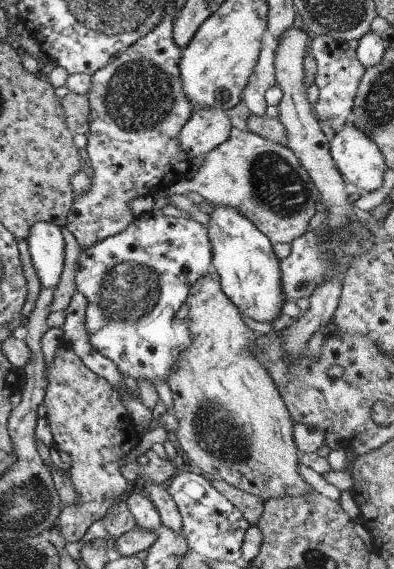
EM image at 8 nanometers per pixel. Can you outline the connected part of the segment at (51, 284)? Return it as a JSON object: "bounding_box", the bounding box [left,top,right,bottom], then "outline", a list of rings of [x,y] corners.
{"bounding_box":[26,222,64,289],"outline":[[[37,222],[26,240],[42,289],[55,289],[64,270],[64,239],[56,225]]]}

